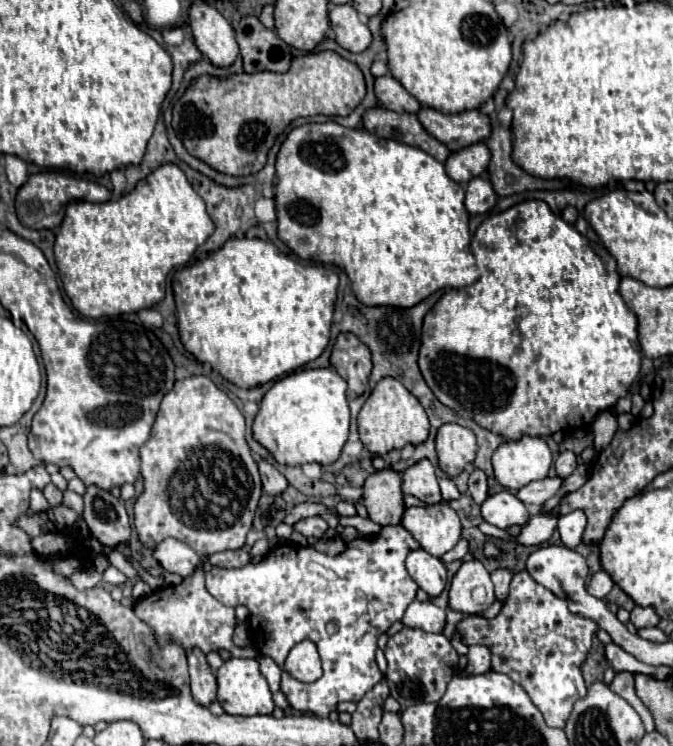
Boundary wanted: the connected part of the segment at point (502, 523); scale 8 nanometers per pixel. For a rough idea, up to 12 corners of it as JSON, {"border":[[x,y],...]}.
{"border":[[509,490],[481,504],[485,522],[505,530],[523,526],[529,512]]}

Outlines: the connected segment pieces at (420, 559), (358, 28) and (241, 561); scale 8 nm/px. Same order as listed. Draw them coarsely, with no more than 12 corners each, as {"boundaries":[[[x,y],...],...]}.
{"boundaries":[[[421,548],[407,570],[429,596],[447,586],[445,564]],[[351,4],[333,6],[335,42],[363,52],[371,32]],[[243,548],[213,554],[213,566],[241,568],[251,556]]]}

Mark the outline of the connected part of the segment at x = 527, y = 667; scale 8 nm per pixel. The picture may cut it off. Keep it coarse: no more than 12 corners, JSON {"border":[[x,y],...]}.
{"border":[[515,574],[495,618],[457,624],[563,728],[599,626]]}

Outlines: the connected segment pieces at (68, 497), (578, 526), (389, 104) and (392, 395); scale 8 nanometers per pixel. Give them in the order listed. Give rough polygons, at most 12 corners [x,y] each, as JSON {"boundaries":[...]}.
{"boundaries":[[[71,490],[63,492],[63,506],[83,514],[83,498]],[[575,510],[559,518],[559,534],[567,548],[583,540],[587,516]],[[391,74],[375,78],[375,96],[393,112],[421,104]],[[383,378],[357,426],[371,454],[421,444],[429,420],[395,378]]]}

